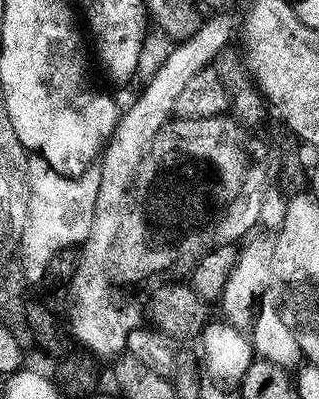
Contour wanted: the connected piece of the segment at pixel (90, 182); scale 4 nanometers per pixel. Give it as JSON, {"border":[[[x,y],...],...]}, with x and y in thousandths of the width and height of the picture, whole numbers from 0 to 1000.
{"border":[[[122,383],[82,396],[91,459],[91,544],[85,569],[100,599],[160,629],[238,622],[282,602],[295,559],[304,481],[317,464],[313,426],[282,424],[257,439],[219,444],[169,426],[150,398]]]}

